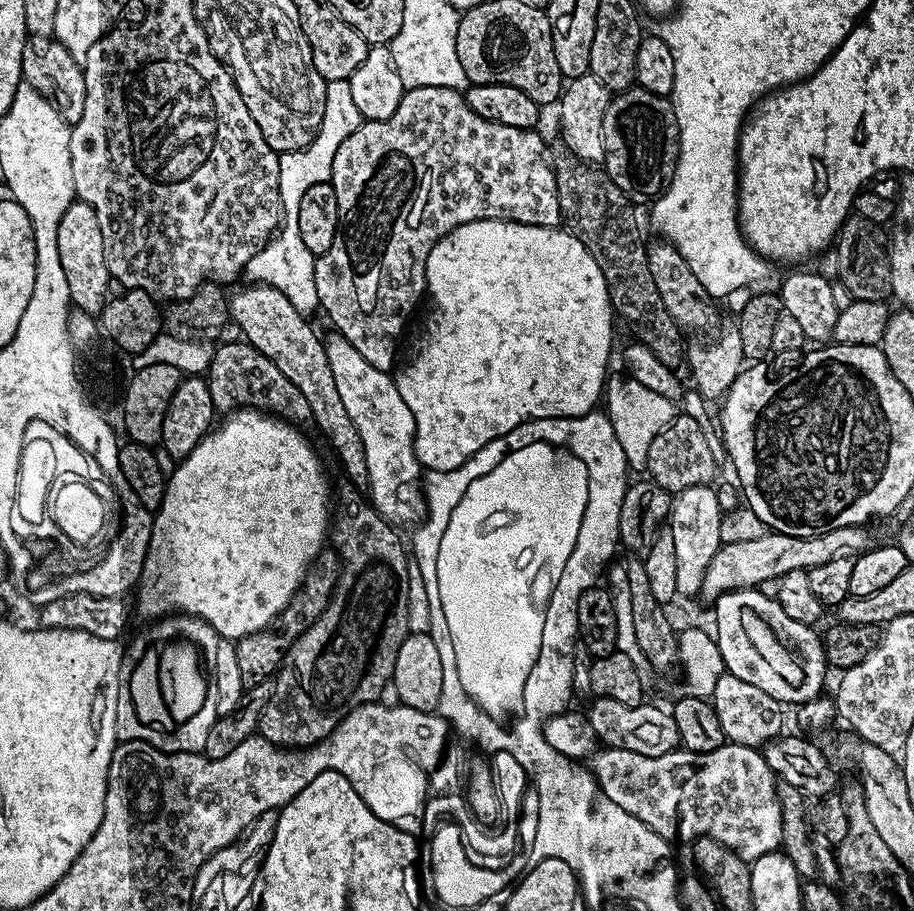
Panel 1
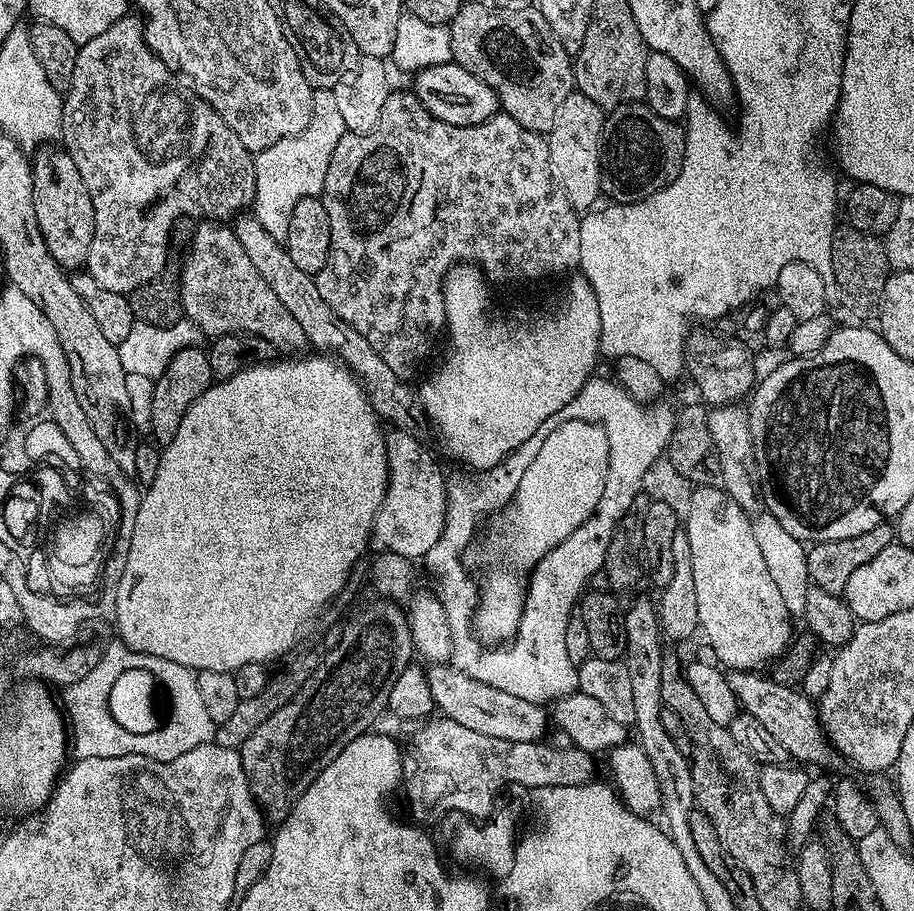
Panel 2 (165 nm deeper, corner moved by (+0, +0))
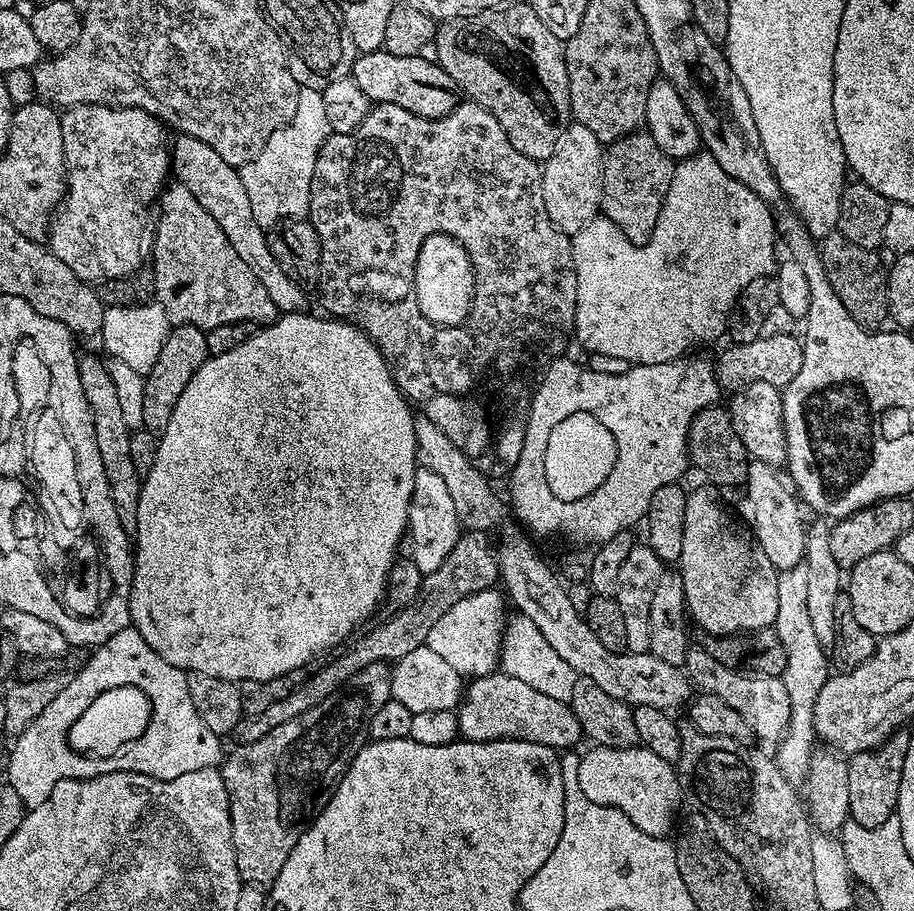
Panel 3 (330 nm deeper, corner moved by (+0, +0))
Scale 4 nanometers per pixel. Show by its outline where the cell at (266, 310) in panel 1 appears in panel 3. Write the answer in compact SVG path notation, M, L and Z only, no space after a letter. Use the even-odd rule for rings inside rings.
M172 182L161 191L158 208L159 204L160 213L154 216L156 233L150 236L150 267L156 287L154 300L168 315L169 325L189 324L207 330L234 322L273 324L278 313L266 286L238 258L226 234L222 234L222 226L202 210L202 202L186 186Z

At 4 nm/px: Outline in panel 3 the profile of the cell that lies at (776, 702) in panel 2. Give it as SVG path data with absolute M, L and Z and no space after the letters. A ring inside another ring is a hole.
M689 647L688 657L683 662L686 675L701 693L709 692L746 718L753 737L759 740L779 741L788 730L790 718L790 702L786 694L783 679L779 676L753 676L747 672L730 670L722 666L722 662L714 662L710 654L704 652L703 647Z

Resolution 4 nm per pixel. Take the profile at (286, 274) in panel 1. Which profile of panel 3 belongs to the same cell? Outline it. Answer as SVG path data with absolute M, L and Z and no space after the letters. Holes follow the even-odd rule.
M301 88L294 118L266 138L266 146L258 150L258 158L238 169L242 186L246 186L246 195L250 198L250 210L254 210L254 222L261 224L265 230L271 230L283 221L307 217L314 162L318 158L318 150L322 150L332 133L330 121L326 119L323 91Z

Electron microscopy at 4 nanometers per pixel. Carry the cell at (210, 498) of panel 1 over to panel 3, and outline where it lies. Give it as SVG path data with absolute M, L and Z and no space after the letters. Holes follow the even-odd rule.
M307 311L290 312L277 315L273 324L265 324L259 330L253 331L252 336L246 342L234 346L234 350L226 350L217 356L209 355L204 364L190 378L186 390L182 390L182 398L178 398L178 406L174 406L174 414L170 414L170 426L158 437L156 453L154 454L154 466L150 466L148 472L143 473L140 485L140 497L138 498L138 518L134 533L134 559L132 562L132 589L128 599L128 618L131 627L136 629L158 654L158 658L166 658L170 666L178 666L186 673L214 674L214 678L222 678L239 682L242 680L273 680L279 676L296 674L303 664L311 662L315 656L331 650L335 644L343 645L349 639L348 635L375 610L384 596L384 587L388 584L388 575L392 572L392 563L396 560L396 547L400 539L405 539L408 530L408 511L412 501L414 490L414 478L416 477L416 435L414 434L414 422L416 416L409 401L405 400L400 387L392 381L392 370L388 367L380 348L369 336L365 336L361 328L349 324L347 320L329 318L327 315L308 316Z

